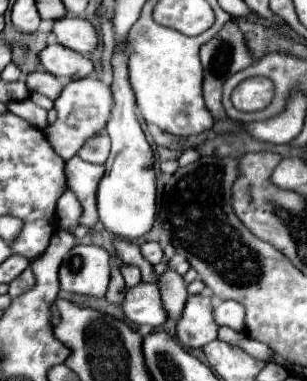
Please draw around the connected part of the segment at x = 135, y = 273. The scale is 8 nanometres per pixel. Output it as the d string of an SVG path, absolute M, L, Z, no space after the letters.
M121 265L121 273L123 273L123 277L125 277L127 287L135 287L135 285L141 283L141 271L139 271L139 267Z

